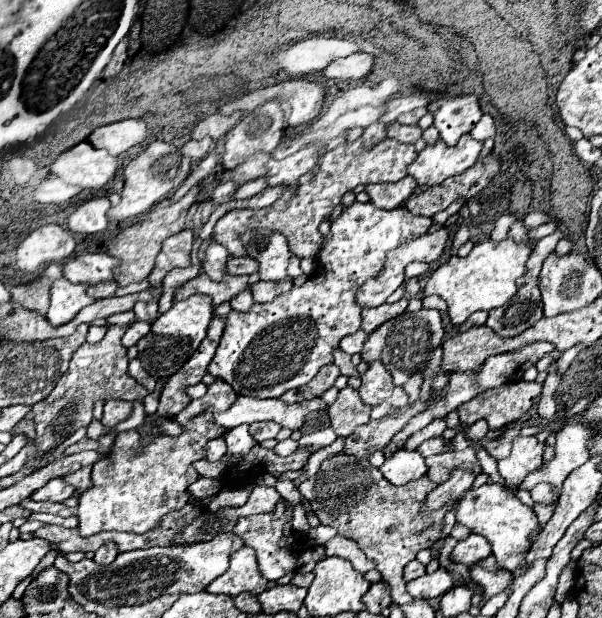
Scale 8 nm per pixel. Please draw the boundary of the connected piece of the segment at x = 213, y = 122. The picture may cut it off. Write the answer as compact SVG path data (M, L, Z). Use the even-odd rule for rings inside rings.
M220 112L204 118L194 130L192 130L192 138L194 140L202 140L204 136L210 136L212 140L220 140L226 136L226 132L230 128L234 128L242 118L242 112L234 112L232 116L222 116Z

